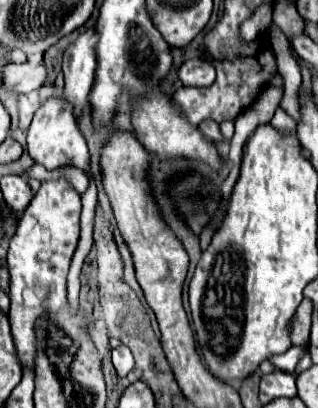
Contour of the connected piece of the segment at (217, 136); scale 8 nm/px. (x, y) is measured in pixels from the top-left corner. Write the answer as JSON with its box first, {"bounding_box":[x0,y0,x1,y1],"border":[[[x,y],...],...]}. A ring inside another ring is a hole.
{"bounding_box":[200,120,224,142],"border":[[[204,120],[202,124],[200,124],[200,130],[210,138],[210,140],[214,140],[214,142],[224,142],[224,136],[220,134],[220,126],[214,122],[214,120]]]}

